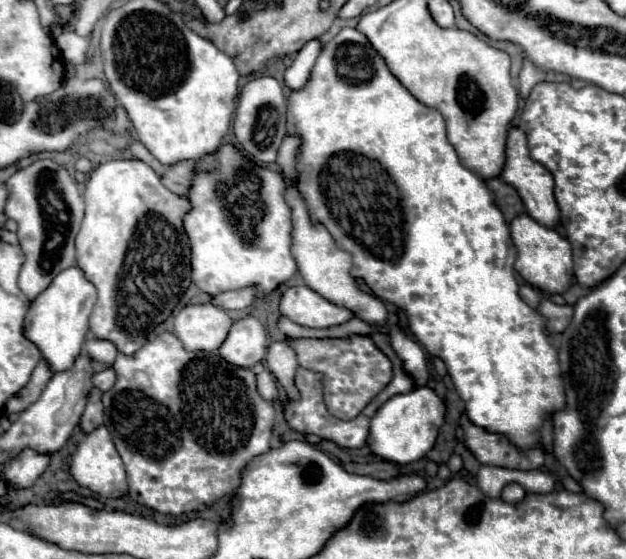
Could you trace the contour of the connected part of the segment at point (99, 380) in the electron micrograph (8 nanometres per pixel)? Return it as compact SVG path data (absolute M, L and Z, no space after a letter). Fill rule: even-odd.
M109 367L109 369L103 369L103 371L95 373L93 375L93 385L101 391L109 391L115 385L115 371Z

